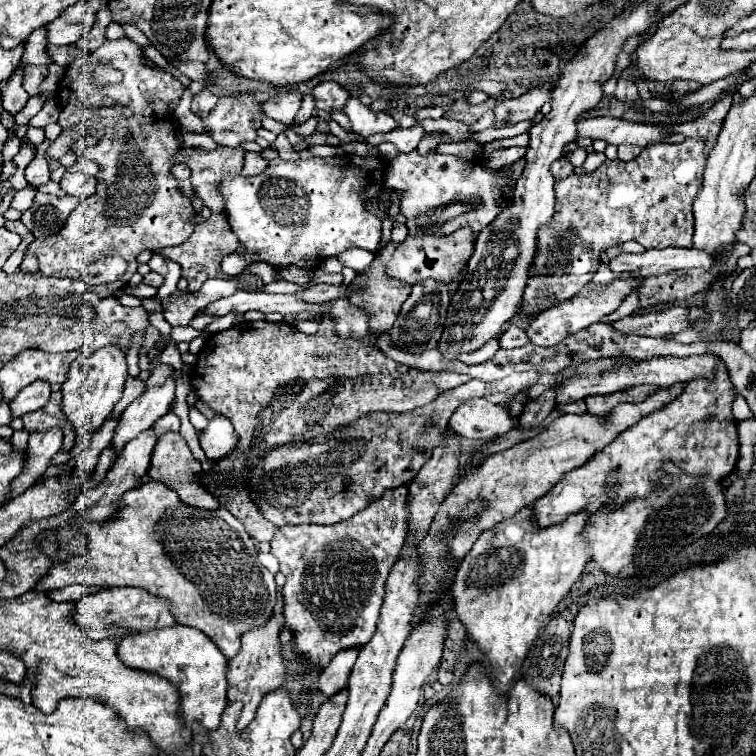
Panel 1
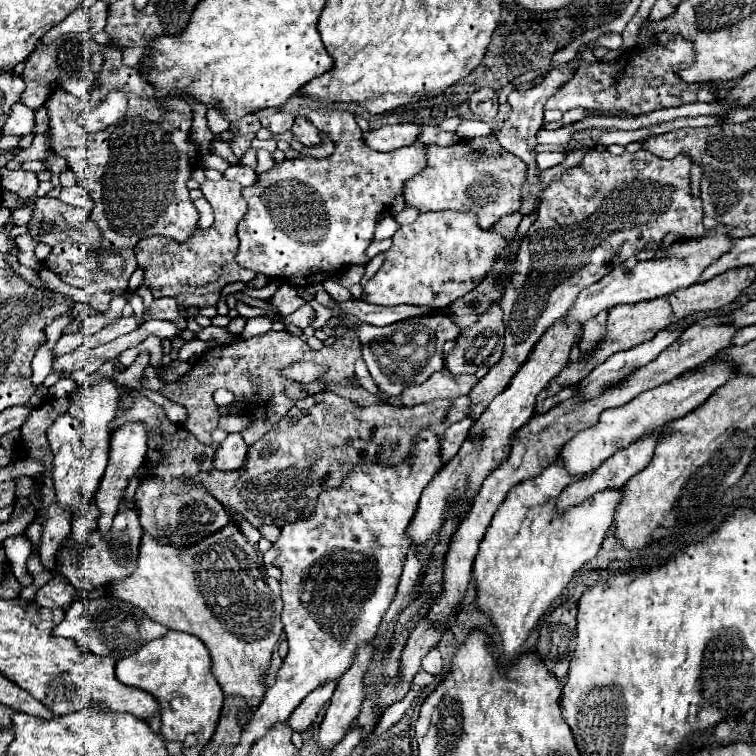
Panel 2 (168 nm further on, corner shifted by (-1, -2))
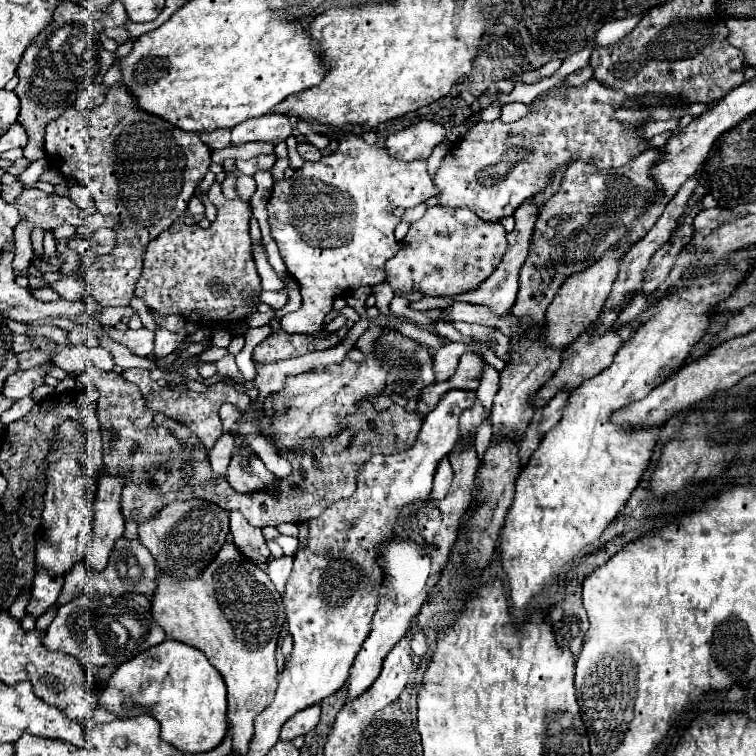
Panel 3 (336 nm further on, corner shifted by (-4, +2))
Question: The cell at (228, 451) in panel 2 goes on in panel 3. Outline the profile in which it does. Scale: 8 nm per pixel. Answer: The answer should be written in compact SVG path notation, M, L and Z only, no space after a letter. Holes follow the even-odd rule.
M238 448L232 454L226 472L228 484L236 492L252 492L258 488L276 488L276 476L264 466L264 462L248 448Z

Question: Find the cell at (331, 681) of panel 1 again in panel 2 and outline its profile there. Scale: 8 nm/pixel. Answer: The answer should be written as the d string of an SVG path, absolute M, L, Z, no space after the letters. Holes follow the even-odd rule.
M327 682L323 688L311 692L301 704L299 708L289 716L287 724L295 730L295 732L305 732L317 718L317 712L323 708L323 704L327 704L333 696L335 690L335 682Z

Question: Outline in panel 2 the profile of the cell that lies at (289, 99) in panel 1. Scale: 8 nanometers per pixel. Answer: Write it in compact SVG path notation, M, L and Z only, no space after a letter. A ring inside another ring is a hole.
M277 112L277 114L273 114L273 116L265 116L265 118L261 118L259 122L261 122L261 126L263 128L267 128L269 132L273 132L273 134L283 134L283 132L287 132L291 126L293 126L293 116L291 114L287 114L287 112Z

